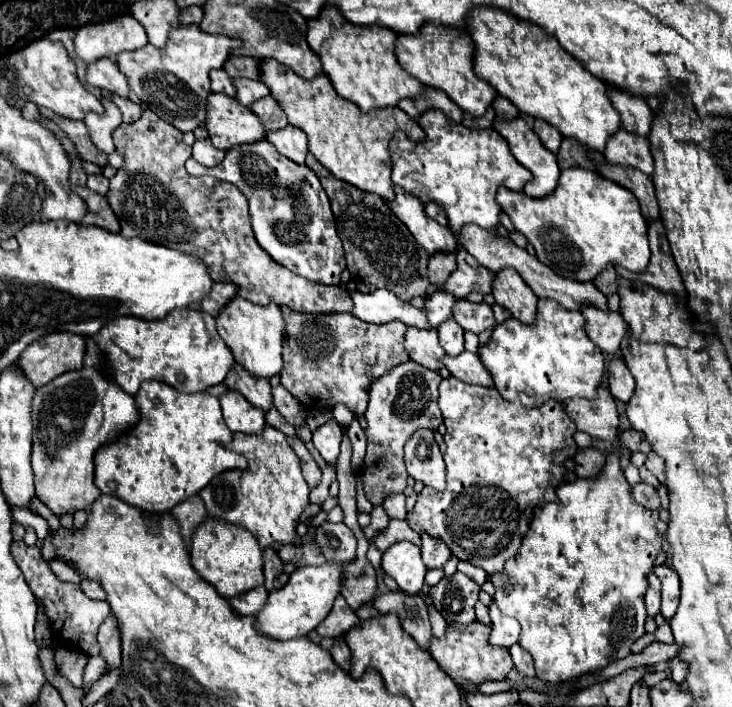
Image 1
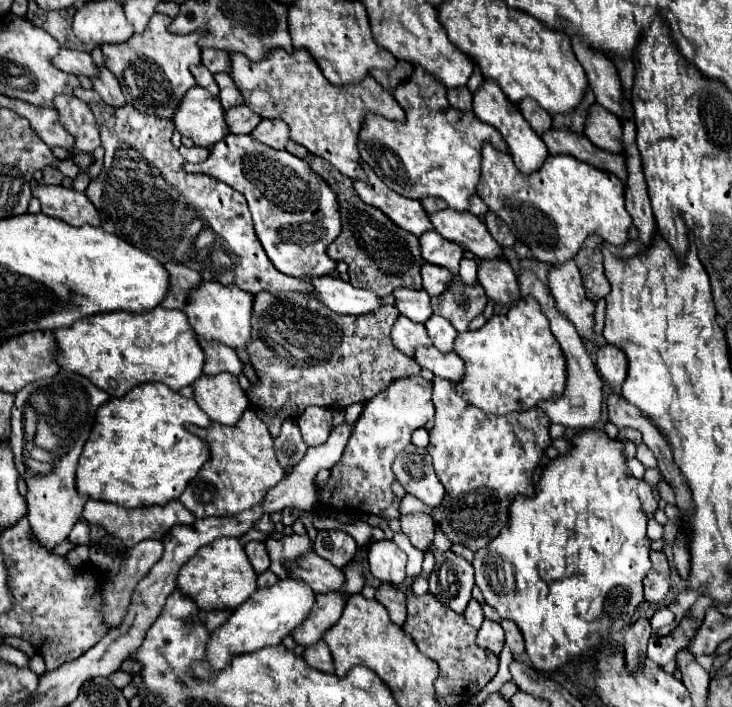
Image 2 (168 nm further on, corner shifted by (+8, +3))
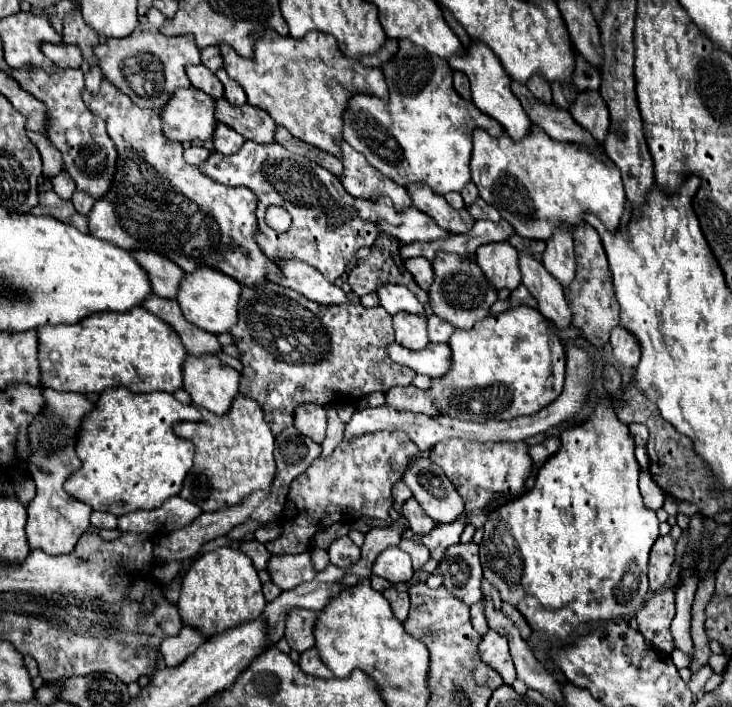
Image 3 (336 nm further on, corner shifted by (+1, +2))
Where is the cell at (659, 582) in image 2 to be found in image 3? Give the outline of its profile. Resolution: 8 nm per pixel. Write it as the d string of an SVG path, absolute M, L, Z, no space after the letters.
M663 535L655 541L649 555L649 589L651 591L659 591L667 585L673 561L675 561L675 539L671 535Z

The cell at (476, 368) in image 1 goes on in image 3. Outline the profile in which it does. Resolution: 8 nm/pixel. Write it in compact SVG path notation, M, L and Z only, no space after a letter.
M391 343L387 347L387 355L391 357L391 361L405 365L415 373L427 377L443 377L451 365L449 345L439 345L439 343L429 343L421 351L411 351L397 343Z

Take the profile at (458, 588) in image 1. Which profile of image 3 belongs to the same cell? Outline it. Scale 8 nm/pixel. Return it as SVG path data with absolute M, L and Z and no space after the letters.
M473 541L451 545L439 563L439 571L445 577L443 587L447 587L455 597L467 605L481 601L483 573L479 563L479 547Z

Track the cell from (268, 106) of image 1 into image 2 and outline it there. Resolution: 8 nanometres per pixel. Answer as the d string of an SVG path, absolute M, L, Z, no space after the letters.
M246 104L226 110L226 118L228 118L228 126L232 134L250 134L262 120L262 116L252 112Z

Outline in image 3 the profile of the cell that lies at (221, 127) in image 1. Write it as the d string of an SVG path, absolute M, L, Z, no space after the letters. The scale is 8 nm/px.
M187 87L177 89L175 97L167 101L159 117L163 121L163 135L171 141L209 141L213 137L215 99L207 93Z

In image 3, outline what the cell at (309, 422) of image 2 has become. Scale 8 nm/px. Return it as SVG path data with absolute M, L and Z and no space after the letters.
M313 403L297 405L295 413L293 413L293 425L305 437L309 437L317 443L323 443L327 417L325 417L325 411L323 411L321 405L313 405Z

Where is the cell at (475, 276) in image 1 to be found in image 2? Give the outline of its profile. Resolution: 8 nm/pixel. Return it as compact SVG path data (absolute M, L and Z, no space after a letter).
M424 264L420 274L422 274L422 286L430 296L440 296L456 278L446 268L440 268L434 264Z

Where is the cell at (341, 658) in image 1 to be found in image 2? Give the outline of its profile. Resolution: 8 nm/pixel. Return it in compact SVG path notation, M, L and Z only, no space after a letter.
M324 640L308 646L306 652L304 652L304 660L316 670L322 670L322 672L328 672L328 674L334 672L334 660L332 660L330 648Z

